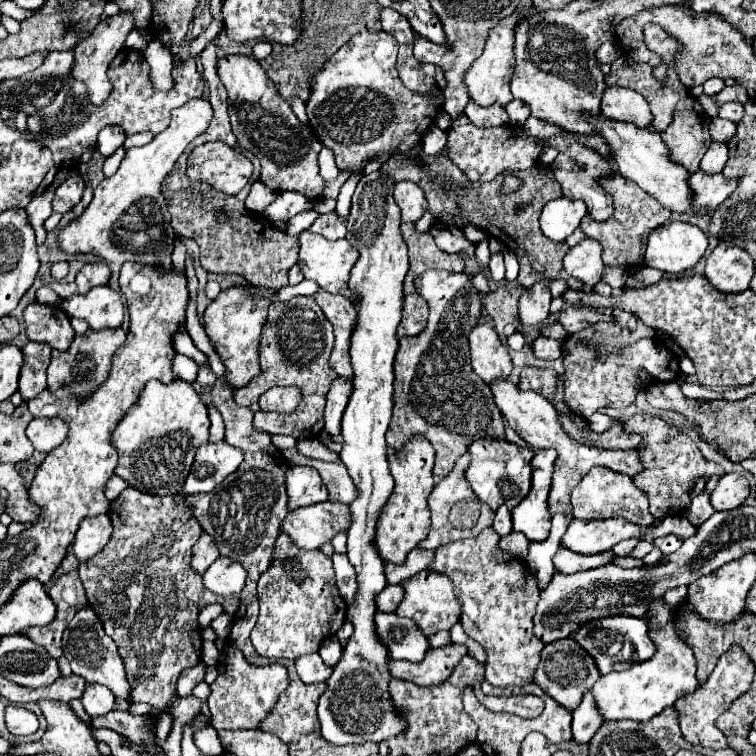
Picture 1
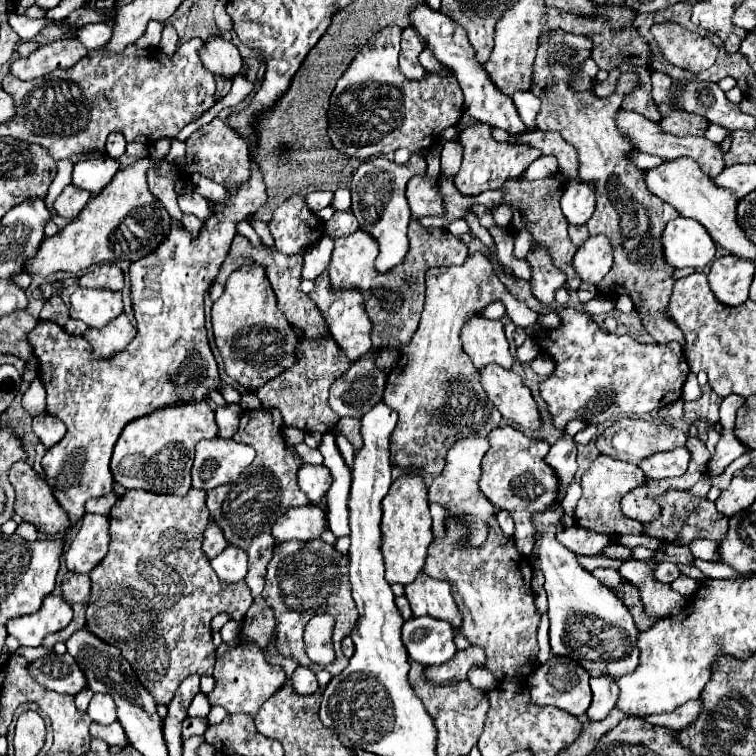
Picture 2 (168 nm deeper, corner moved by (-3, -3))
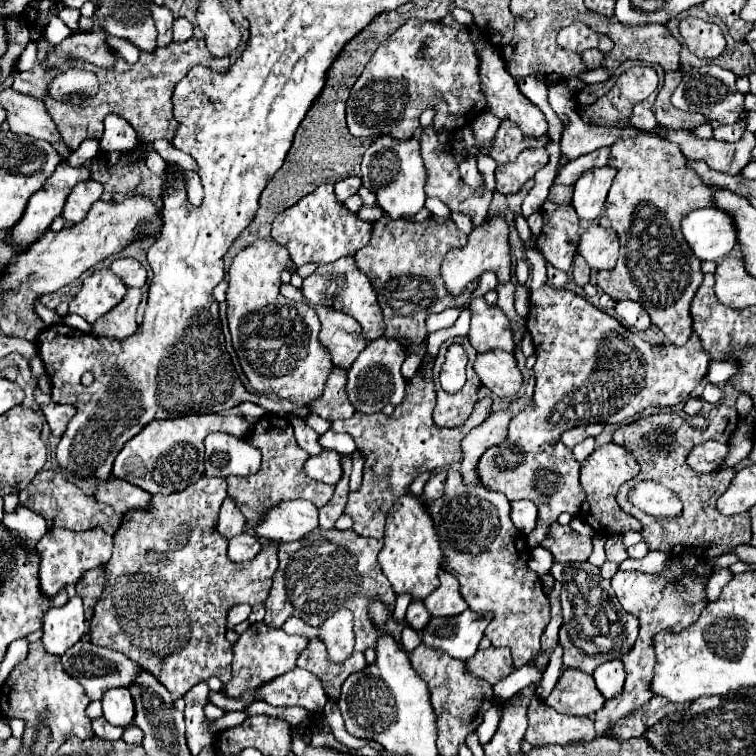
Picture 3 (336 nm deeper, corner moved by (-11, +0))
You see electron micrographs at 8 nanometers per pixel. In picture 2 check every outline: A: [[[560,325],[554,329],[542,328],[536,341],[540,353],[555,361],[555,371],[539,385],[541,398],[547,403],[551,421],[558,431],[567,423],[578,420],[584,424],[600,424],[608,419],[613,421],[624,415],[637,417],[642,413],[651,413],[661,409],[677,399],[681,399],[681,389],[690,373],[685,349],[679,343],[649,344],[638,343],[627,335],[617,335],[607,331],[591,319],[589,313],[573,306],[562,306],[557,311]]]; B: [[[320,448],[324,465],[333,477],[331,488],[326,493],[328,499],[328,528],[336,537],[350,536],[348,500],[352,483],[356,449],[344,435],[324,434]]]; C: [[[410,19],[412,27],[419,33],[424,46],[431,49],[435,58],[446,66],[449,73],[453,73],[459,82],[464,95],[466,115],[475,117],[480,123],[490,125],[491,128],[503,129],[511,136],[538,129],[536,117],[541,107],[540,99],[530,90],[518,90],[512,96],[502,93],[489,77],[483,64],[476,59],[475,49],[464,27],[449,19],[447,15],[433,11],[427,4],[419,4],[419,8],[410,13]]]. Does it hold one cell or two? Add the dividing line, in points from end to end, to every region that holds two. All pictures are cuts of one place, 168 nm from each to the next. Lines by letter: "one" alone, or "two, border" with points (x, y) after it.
A: one
B: two, border (335, 437), (338, 452), (343, 462), (351, 470)
C: two, border (512, 96), (512, 102), (516, 111), (529, 130)

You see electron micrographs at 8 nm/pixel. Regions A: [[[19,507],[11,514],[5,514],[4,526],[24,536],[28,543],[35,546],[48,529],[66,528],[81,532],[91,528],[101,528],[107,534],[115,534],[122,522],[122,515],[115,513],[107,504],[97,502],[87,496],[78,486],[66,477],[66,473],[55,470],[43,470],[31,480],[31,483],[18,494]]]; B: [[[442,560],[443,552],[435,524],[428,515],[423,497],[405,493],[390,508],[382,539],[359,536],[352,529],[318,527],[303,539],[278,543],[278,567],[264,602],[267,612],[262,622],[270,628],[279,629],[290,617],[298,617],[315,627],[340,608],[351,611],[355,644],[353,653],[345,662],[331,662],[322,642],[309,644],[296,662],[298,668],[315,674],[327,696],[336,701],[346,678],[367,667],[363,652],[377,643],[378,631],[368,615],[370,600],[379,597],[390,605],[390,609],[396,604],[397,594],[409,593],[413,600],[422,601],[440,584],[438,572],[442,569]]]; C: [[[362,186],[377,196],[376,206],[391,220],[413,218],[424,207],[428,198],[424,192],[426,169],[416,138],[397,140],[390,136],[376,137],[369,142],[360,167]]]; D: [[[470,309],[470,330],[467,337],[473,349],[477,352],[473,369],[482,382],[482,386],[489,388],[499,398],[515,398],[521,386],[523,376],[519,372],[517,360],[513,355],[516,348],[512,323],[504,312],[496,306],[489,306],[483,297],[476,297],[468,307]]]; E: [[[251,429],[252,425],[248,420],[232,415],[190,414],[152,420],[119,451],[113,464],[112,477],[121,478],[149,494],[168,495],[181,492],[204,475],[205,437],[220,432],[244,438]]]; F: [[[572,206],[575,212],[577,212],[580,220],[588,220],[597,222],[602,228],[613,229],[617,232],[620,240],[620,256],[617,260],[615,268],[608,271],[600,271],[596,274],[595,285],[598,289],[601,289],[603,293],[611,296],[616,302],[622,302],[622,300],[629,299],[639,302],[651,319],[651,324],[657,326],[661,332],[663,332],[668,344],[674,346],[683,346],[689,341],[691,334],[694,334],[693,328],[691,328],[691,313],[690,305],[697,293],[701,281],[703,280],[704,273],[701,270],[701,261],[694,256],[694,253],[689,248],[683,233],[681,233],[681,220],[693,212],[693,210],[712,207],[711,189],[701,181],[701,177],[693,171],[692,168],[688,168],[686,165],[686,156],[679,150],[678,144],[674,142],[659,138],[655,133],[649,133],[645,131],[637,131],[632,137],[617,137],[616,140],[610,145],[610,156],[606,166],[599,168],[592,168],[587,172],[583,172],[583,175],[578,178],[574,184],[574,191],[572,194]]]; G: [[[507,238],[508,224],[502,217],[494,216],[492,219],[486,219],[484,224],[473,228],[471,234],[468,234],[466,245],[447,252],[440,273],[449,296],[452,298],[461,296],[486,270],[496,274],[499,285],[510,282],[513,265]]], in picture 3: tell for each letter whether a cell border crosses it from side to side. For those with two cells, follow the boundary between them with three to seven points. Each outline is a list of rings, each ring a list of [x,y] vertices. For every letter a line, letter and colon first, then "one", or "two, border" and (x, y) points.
A: two, border (19, 506), (36, 511), (44, 519), (48, 528)
B: two, border (382, 538), (383, 542), (378, 551), (377, 560), (380, 570), (386, 577), (395, 595)
C: one
D: two, border (477, 353), (498, 348), (509, 351), (512, 354)
E: one
F: two, border (606, 165), (612, 167), (616, 173), (610, 183), (604, 199), (603, 210), (597, 221)
G: one

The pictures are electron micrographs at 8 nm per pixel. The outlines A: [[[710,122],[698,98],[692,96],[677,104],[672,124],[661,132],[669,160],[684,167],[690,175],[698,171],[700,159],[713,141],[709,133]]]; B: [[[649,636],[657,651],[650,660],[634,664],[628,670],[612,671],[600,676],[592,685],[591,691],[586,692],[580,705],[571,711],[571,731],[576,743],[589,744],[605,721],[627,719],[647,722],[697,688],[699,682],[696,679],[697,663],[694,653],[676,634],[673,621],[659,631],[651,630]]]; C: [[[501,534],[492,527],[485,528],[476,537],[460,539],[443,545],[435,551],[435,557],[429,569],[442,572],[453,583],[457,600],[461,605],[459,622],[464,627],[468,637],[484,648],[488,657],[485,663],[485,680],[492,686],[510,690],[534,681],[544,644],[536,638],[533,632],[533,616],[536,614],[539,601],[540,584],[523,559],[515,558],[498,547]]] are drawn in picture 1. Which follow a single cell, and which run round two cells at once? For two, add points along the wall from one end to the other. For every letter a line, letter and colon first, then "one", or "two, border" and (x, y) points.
A: one
B: two, border (591, 691), (596, 710), (605, 720)
C: one

